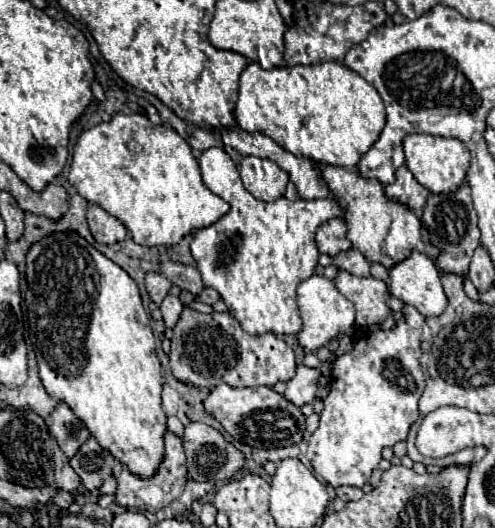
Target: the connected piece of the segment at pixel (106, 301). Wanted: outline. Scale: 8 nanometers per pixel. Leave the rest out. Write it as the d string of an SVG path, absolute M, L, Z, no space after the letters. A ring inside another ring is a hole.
M51 233L33 243L27 253L25 277L29 333L31 343L35 343L39 377L47 393L67 403L99 445L125 463L131 473L151 477L163 459L163 435L167 425L161 409L161 363L155 355L150 316L143 307L137 283L79 233Z

